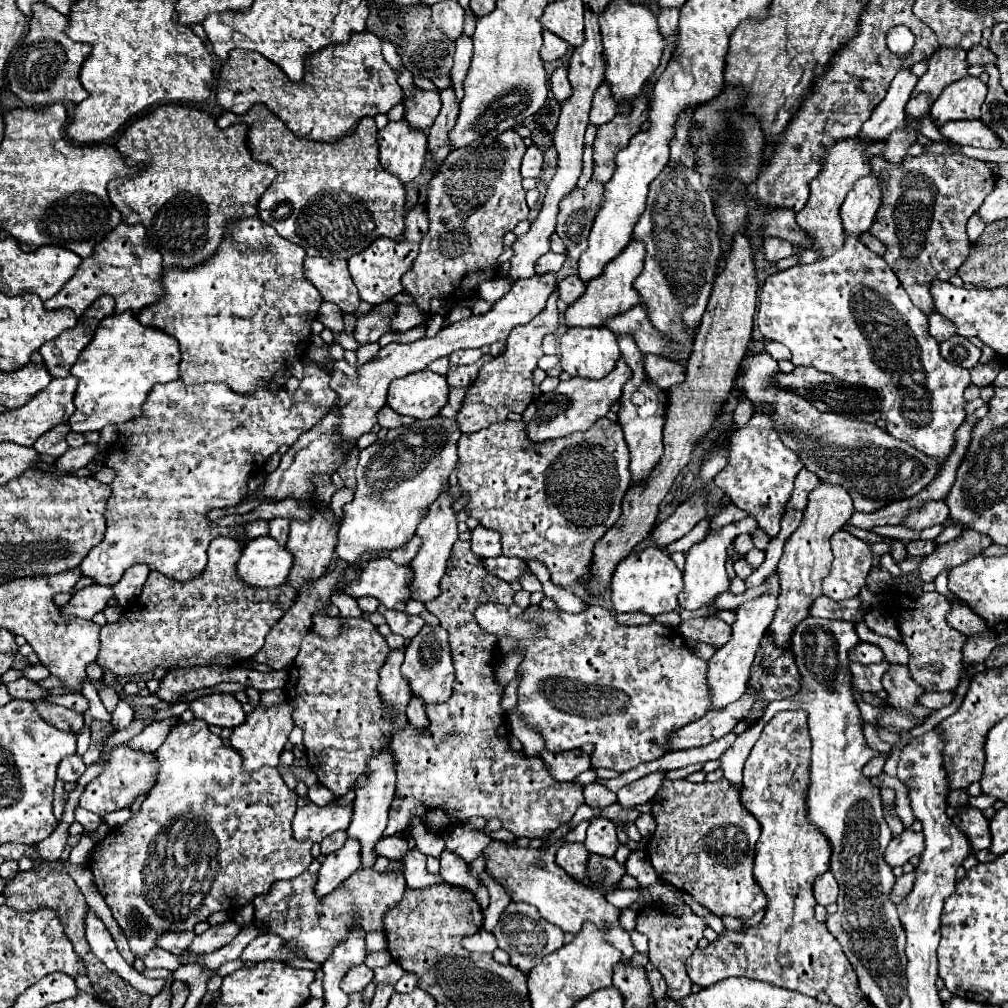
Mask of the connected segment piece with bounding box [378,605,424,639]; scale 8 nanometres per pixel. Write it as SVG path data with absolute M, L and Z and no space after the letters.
M380 605L378 611L386 617L386 623L388 623L388 627L392 629L392 633L402 635L404 639L416 637L416 633L418 633L418 631L422 629L422 625L424 625L422 617L418 617L418 615L412 617L412 615L406 615L406 613L402 613L402 611L388 609L388 607L384 607L384 605Z

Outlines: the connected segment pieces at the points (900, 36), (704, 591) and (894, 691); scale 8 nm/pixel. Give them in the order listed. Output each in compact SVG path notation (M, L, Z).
M898 25L898 27L890 29L890 33L888 33L888 49L892 53L896 53L896 57L900 57L900 59L904 59L912 51L914 43L916 43L914 33L904 25Z
M742 519L738 523L728 523L722 531L714 533L710 531L708 537L702 543L696 543L690 553L686 555L686 569L684 569L684 583L686 589L678 595L678 605L680 609L688 609L688 611L696 611L700 607L708 607L710 603L714 603L714 599L728 591L730 579L726 575L724 563L726 563L726 547L740 535L740 533L752 533L752 529L758 529L754 519Z
M890 663L890 669L884 673L882 677L882 685L888 691L888 701L896 707L896 709L904 709L914 713L914 717L918 719L926 719L928 715L932 715L930 709L920 707L916 701L918 697L924 693L924 689L920 689L920 685L914 683L914 679L910 677L910 671L906 665L896 665Z

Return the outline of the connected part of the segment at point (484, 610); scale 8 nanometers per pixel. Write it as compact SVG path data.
M480 605L476 609L476 621L478 625L488 631L488 633L494 633L498 637L502 635L512 635L512 637L518 637L520 639L520 645L518 645L518 651L526 651L526 657L522 659L520 663L520 671L522 671L522 681L518 685L518 713L522 715L522 719L528 723L528 725L534 725L538 727L538 731L542 733L544 741L546 741L546 749L550 751L566 751L566 749L578 749L582 747L584 743L592 743L596 749L592 753L592 767L604 767L604 769L616 769L616 771L628 771L632 767L636 767L638 763L646 763L646 761L654 761L658 757L662 757L668 749L668 737L672 731L704 717L708 711L710 711L710 691L708 691L708 683L706 683L706 669L708 669L708 661L696 657L684 643L684 639L670 627L664 627L660 623L650 623L650 625L636 625L636 627L630 627L630 625L620 625L616 623L614 615L604 609L604 607L598 607L598 605L590 605L586 611L582 613L564 613L564 611L558 611L558 613L552 613L552 611L540 611L536 613L536 617L532 621L524 621L520 615L516 619L512 619L508 615L508 609L504 605Z

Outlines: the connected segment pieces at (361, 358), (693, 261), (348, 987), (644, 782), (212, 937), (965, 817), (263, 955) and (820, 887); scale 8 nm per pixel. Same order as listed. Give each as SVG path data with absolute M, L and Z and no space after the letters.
M378 342L369 343L361 346L360 349L356 351L356 356L357 356L356 366L360 367L364 365L364 363L371 361L377 355L380 348L381 347L378 344Z
M670 159L664 171L650 183L646 211L634 227L634 237L646 247L644 269L634 287L648 309L652 325L686 347L692 345L688 341L692 341L692 331L706 311L714 285L720 257L718 229L714 199L708 187L702 185L700 173L684 169L684 165Z
M358 965L358 967L350 969L350 971L344 975L340 987L342 987L344 993L352 995L352 993L362 991L372 979L374 979L374 971L372 971L370 967L366 967L366 965Z
M652 773L648 777L634 781L632 785L622 787L618 791L618 805L622 805L624 809L634 809L636 805L650 803L656 791L660 789L662 781L664 781L664 773Z
M234 921L210 927L208 931L204 931L202 935L196 935L192 941L192 949L188 949L188 953L212 953L224 945L228 945L236 933L240 931L240 925Z
M968 807L960 815L952 818L954 824L962 829L962 833L968 837L972 853L978 853L982 849L990 847L990 829L988 819L982 815L980 809Z
M262 935L262 937L256 937L256 941L250 941L250 945L244 949L244 953L240 955L240 959L244 963L248 961L254 961L254 963L260 963L260 961L266 961L266 959L290 959L290 957L300 957L300 953L294 953L292 949L288 949L284 945L284 941L280 941L280 937L276 935Z
M830 871L824 873L824 875L820 875L814 881L814 897L816 897L816 903L820 903L824 907L836 901L836 897L838 897L838 883L832 877Z

